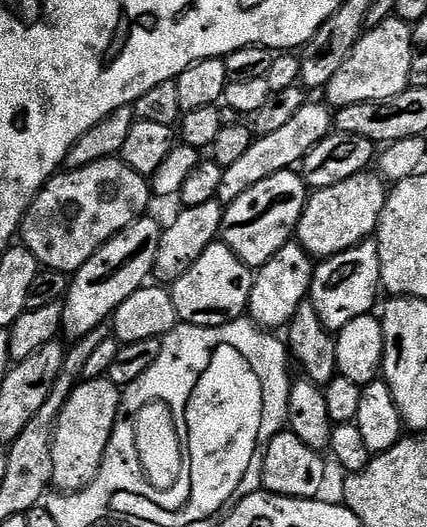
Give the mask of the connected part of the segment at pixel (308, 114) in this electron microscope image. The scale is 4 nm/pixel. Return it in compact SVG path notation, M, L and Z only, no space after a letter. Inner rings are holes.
M306 102L285 125L274 132L254 138L247 151L233 165L222 170L221 183L217 187L216 194L222 200L228 201L239 197L239 193L251 189L251 185L263 181L263 177L271 177L271 173L296 168L303 156L330 134L332 123L330 108L324 102Z

